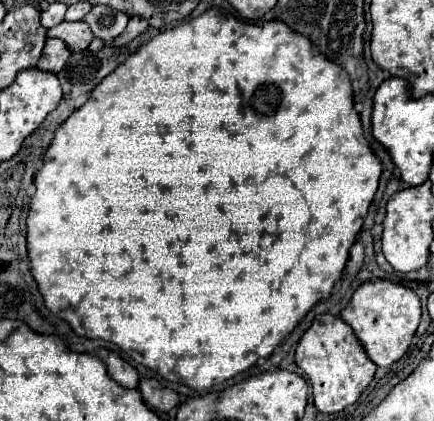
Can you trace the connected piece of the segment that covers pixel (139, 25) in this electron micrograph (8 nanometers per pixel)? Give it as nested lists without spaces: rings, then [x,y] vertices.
[[[131,17],[129,19],[129,25],[127,25],[127,29],[111,43],[111,45],[115,45],[115,47],[121,47],[121,45],[125,45],[125,43],[129,43],[129,41],[133,41],[137,35],[141,35],[145,29],[149,27],[149,23],[145,21],[145,19],[141,19],[141,17]]]

